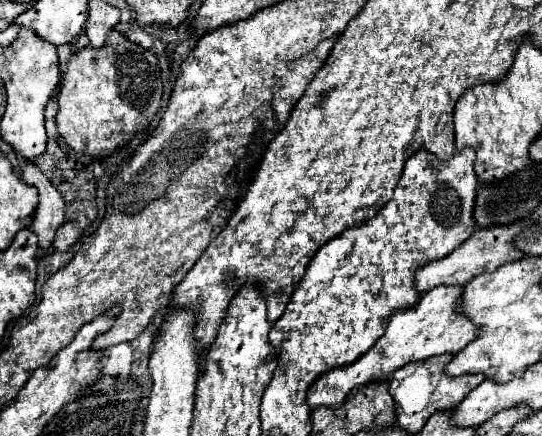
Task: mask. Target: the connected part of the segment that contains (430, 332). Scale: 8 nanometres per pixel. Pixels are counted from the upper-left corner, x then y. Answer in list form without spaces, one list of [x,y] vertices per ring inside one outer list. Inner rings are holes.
[[[437,286],[425,292],[417,306],[395,312],[389,318],[389,326],[385,334],[375,342],[375,346],[369,352],[365,352],[357,362],[329,370],[327,374],[317,378],[317,382],[307,392],[309,406],[319,408],[319,406],[341,404],[353,388],[373,380],[391,378],[395,370],[403,368],[409,362],[427,360],[431,356],[439,356],[447,352],[457,354],[459,350],[463,350],[471,340],[479,336],[479,326],[475,326],[467,316],[459,312],[461,296],[463,296],[463,286]]]

